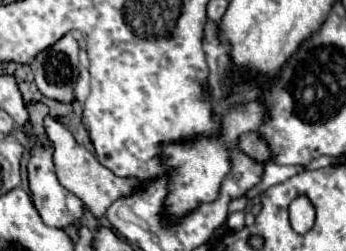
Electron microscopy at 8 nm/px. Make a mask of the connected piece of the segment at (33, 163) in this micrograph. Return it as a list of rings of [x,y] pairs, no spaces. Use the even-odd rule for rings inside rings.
[[[37,141],[30,150],[30,156],[27,165],[27,174],[29,188],[31,195],[33,195],[31,199],[33,199],[35,209],[41,215],[43,223],[45,225],[51,225],[51,227],[69,227],[69,225],[75,225],[83,217],[83,213],[85,213],[85,203],[77,195],[73,195],[71,191],[67,191],[57,181],[55,165],[53,165],[53,147],[51,147],[51,143],[49,145],[43,145],[41,141]]]

